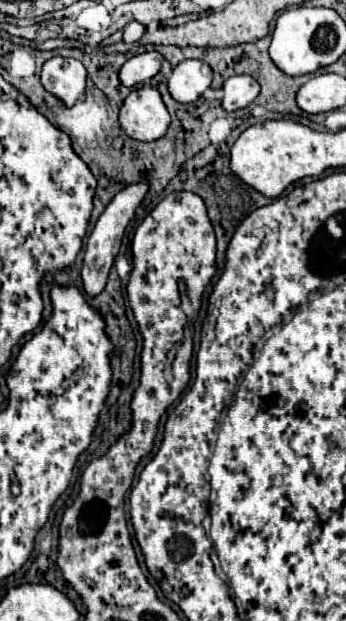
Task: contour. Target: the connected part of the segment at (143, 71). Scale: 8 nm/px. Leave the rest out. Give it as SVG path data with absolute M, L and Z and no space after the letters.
M144 52L144 54L138 54L138 56L130 58L122 66L120 80L122 80L122 84L126 84L130 88L132 86L138 86L138 84L154 78L160 72L162 62L164 62L164 56L160 52Z

